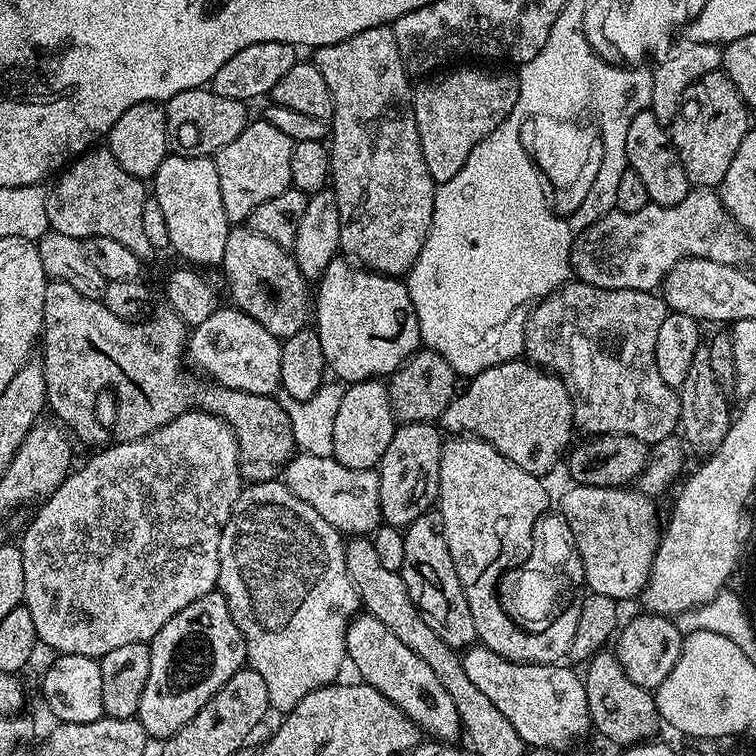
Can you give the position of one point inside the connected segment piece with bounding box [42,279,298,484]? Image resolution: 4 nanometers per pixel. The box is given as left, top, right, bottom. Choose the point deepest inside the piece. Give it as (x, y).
(108, 380)

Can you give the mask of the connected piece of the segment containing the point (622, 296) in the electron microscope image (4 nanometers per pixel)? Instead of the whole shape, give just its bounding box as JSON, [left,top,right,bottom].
[524,282,680,446]

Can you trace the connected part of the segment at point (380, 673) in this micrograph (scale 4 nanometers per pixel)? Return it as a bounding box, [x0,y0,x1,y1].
[344,614,461,742]

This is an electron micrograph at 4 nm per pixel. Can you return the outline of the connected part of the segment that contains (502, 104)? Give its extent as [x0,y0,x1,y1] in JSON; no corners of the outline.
[412,66,520,186]

